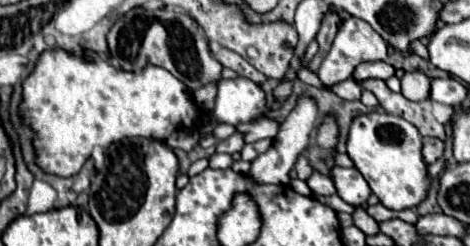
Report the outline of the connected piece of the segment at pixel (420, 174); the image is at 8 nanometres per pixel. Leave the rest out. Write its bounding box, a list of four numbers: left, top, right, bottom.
[347,111,431,211]

